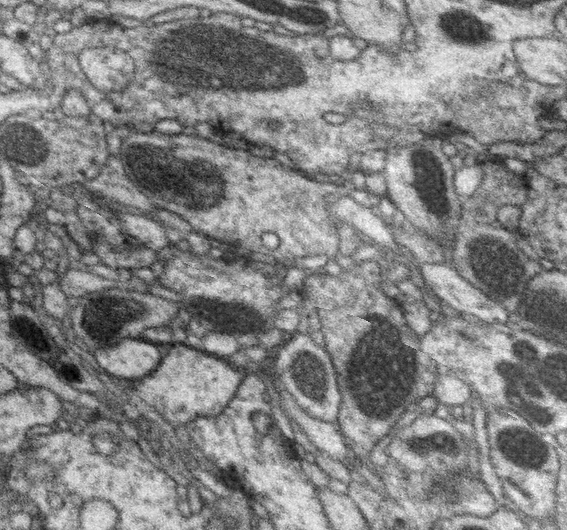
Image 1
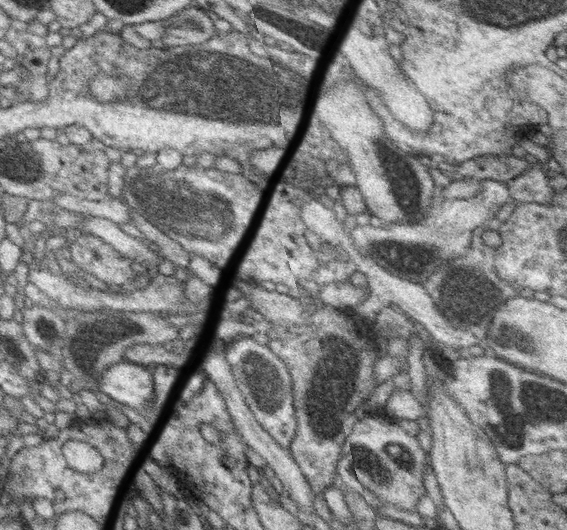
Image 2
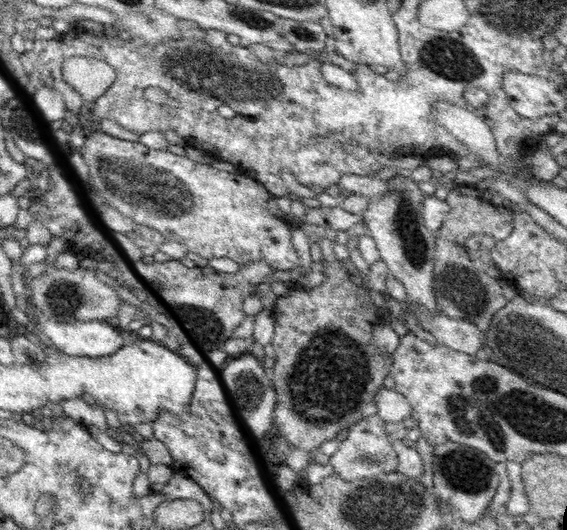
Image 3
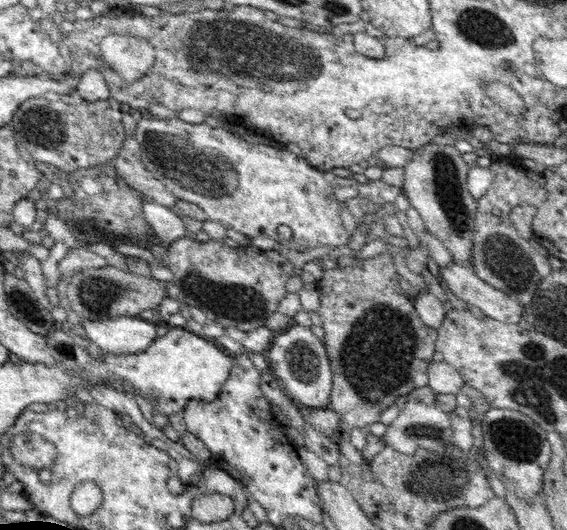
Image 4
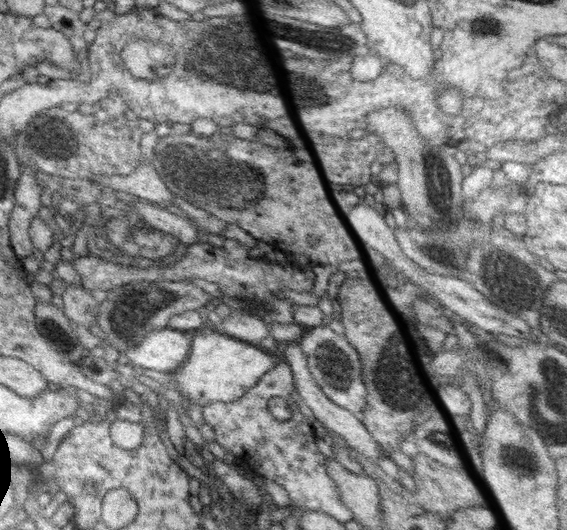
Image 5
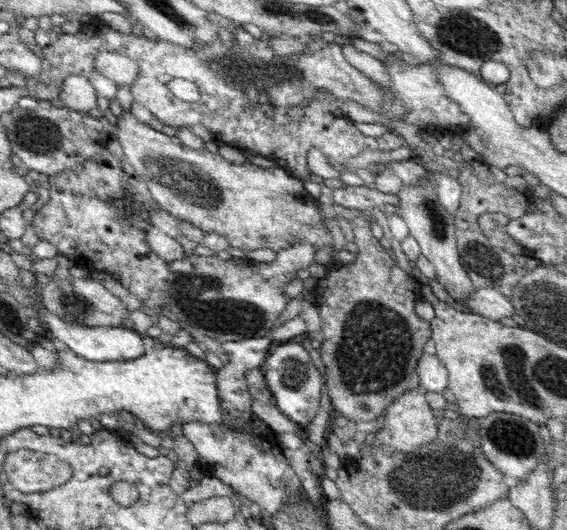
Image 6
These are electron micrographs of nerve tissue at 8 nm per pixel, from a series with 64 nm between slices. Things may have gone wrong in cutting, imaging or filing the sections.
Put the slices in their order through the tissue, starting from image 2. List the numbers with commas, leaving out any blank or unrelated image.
2, 5, 1, 4, 3, 6

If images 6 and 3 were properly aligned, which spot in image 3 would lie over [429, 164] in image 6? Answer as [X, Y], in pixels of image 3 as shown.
[405, 183]

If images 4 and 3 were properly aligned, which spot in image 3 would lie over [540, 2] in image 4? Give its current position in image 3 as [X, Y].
[512, 34]

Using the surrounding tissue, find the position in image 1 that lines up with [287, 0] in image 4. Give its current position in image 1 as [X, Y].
[264, 7]

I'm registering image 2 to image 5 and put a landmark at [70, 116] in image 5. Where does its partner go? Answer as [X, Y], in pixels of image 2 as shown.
[33, 139]

